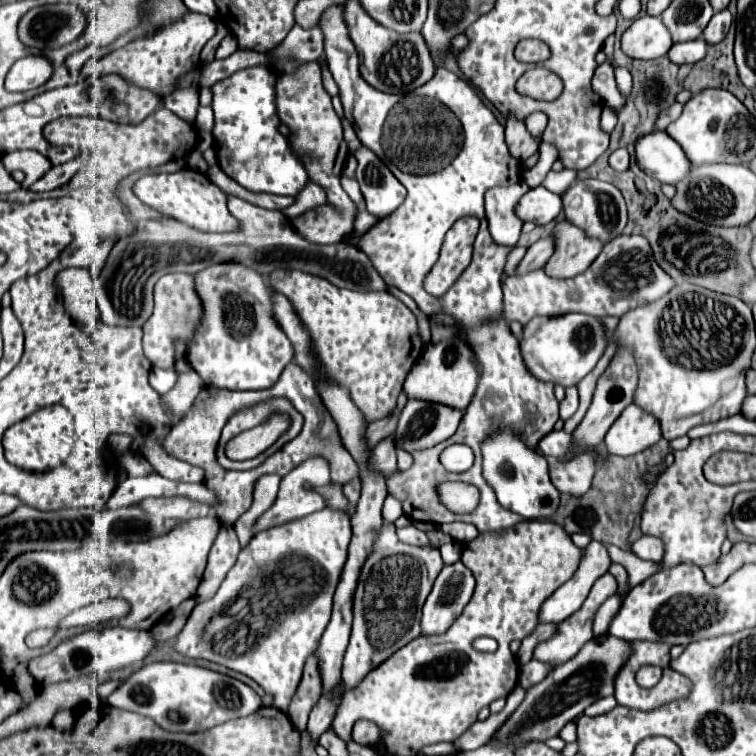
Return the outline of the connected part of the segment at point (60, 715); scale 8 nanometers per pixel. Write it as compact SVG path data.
M60 709L54 715L52 725L56 725L56 729L70 729L72 727L72 721L74 721L74 713L70 709Z

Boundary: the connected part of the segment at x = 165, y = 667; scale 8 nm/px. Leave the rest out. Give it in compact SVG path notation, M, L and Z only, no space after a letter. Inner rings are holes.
M148 663L124 681L106 701L112 707L146 715L166 731L182 733L204 731L230 719L246 717L262 707L260 697L242 681L182 663Z

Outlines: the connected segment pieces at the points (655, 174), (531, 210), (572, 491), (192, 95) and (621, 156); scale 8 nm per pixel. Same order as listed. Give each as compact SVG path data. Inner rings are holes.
M666 131L636 141L636 161L646 175L670 185L680 183L692 167L682 147Z
M546 187L530 189L520 199L520 217L524 217L524 221L534 221L536 225L554 221L560 211L562 211L562 197L548 191Z
M584 455L582 459L574 459L570 463L548 459L550 481L560 493L568 493L572 497L582 497L590 489L596 469L596 457L592 455Z
M176 89L164 95L164 107L186 121L194 121L198 109L198 89Z
M618 149L618 151L614 151L614 153L610 155L608 163L610 163L612 169L628 169L628 165L630 165L628 151L626 151L626 149Z

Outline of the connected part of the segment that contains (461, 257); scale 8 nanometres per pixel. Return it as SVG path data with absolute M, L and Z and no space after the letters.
M462 217L446 233L440 259L424 281L424 287L428 289L430 295L442 297L470 265L472 243L475 241L479 226L480 221L477 218Z

